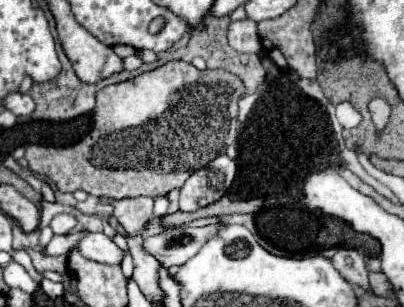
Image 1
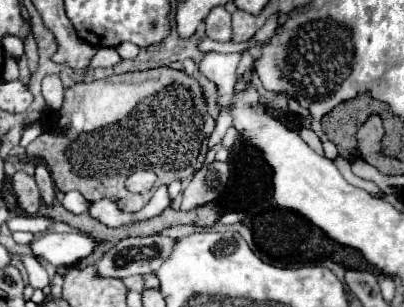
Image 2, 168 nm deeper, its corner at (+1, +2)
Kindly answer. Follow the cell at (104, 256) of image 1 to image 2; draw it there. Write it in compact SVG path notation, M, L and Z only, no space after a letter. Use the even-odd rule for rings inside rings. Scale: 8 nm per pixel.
M79 231L73 233L45 233L31 241L31 251L37 259L49 261L51 265L71 267L77 261L91 255L95 241Z

